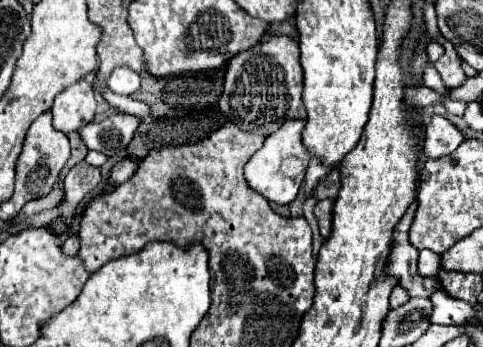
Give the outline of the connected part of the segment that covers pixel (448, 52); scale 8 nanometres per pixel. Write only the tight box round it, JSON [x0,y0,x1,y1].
[435,36,467,90]

